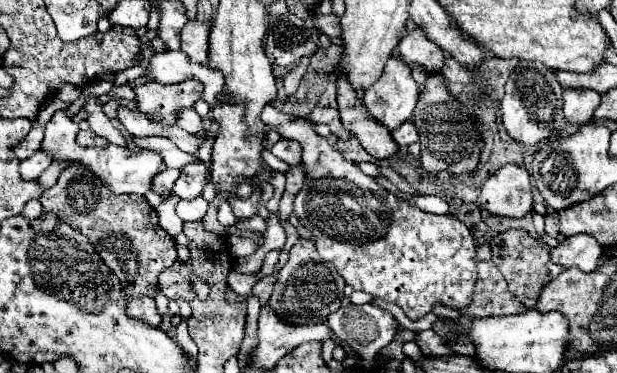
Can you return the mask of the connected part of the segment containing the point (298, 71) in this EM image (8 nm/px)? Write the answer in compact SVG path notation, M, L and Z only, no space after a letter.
M309 57L302 58L290 72L286 72L284 74L284 78L282 78L282 86L284 86L284 92L290 96L290 94L294 94L296 90L298 90L298 84L300 84L300 78L304 76L304 72L306 72L308 67L308 62L310 61Z

